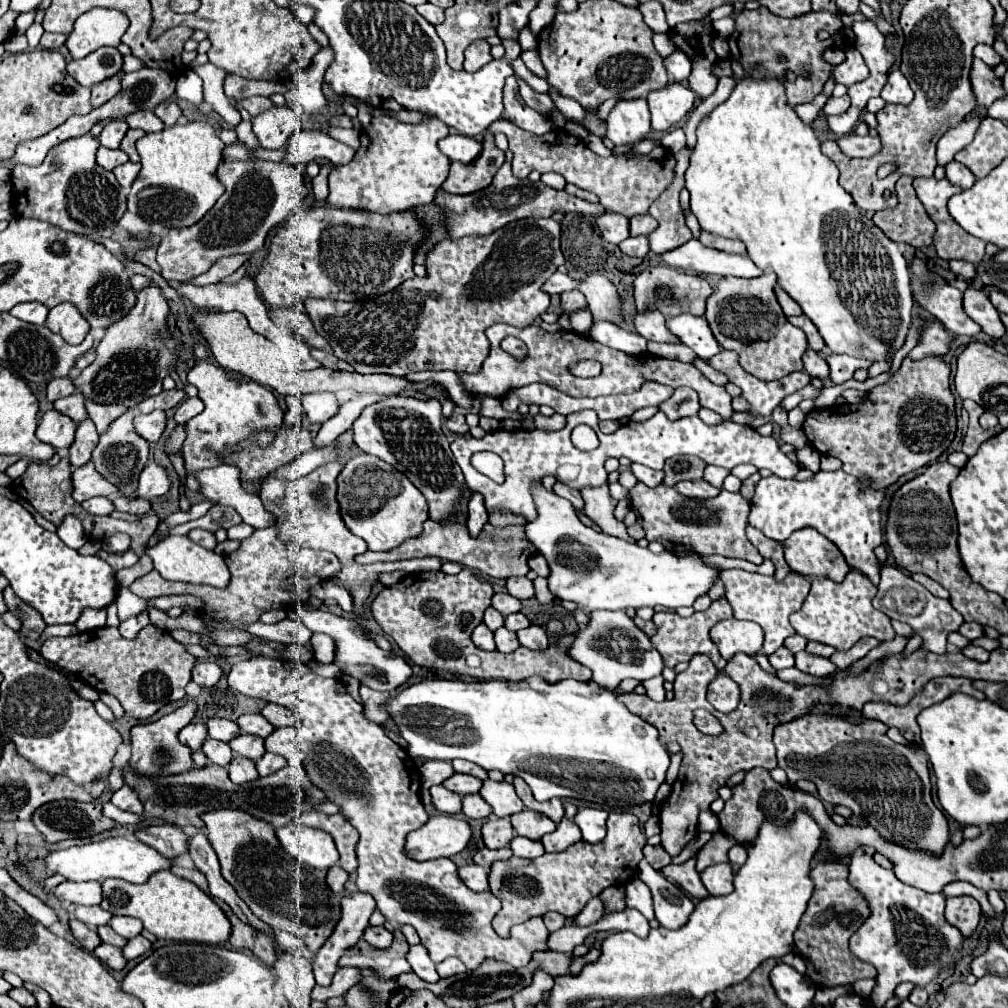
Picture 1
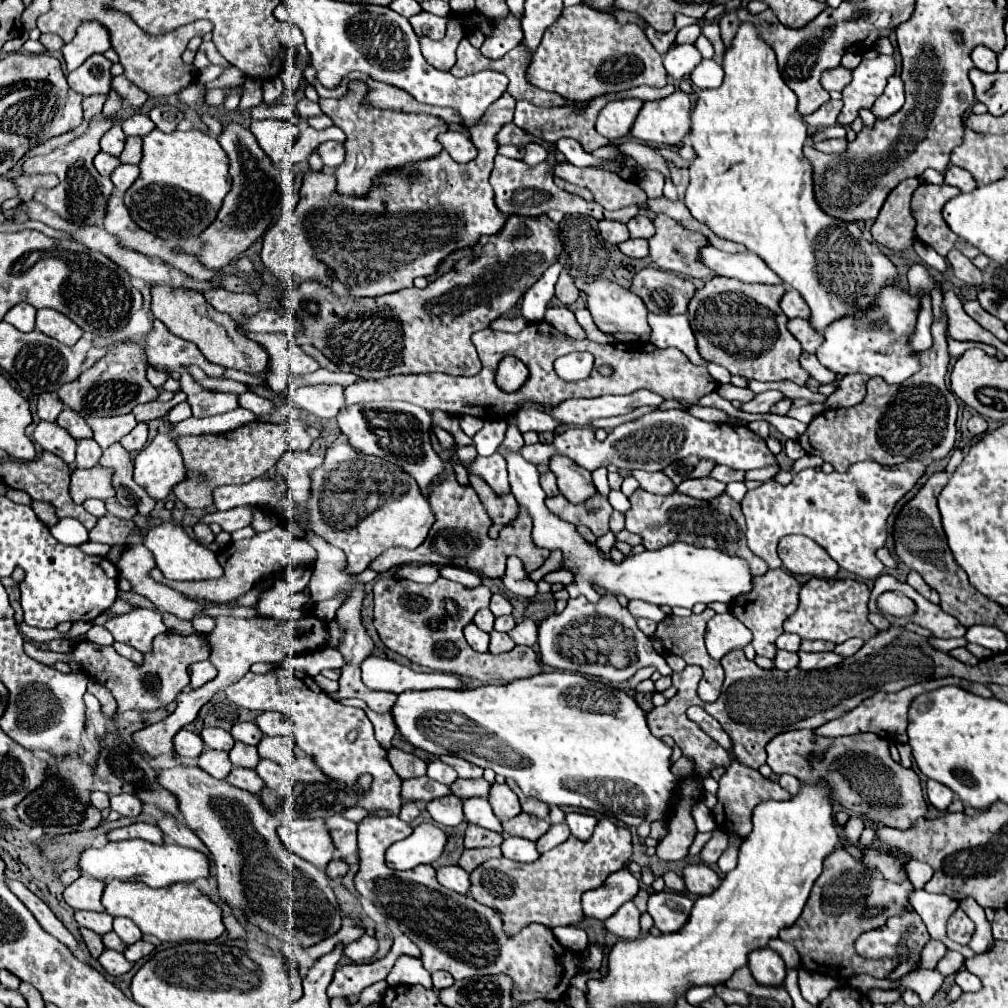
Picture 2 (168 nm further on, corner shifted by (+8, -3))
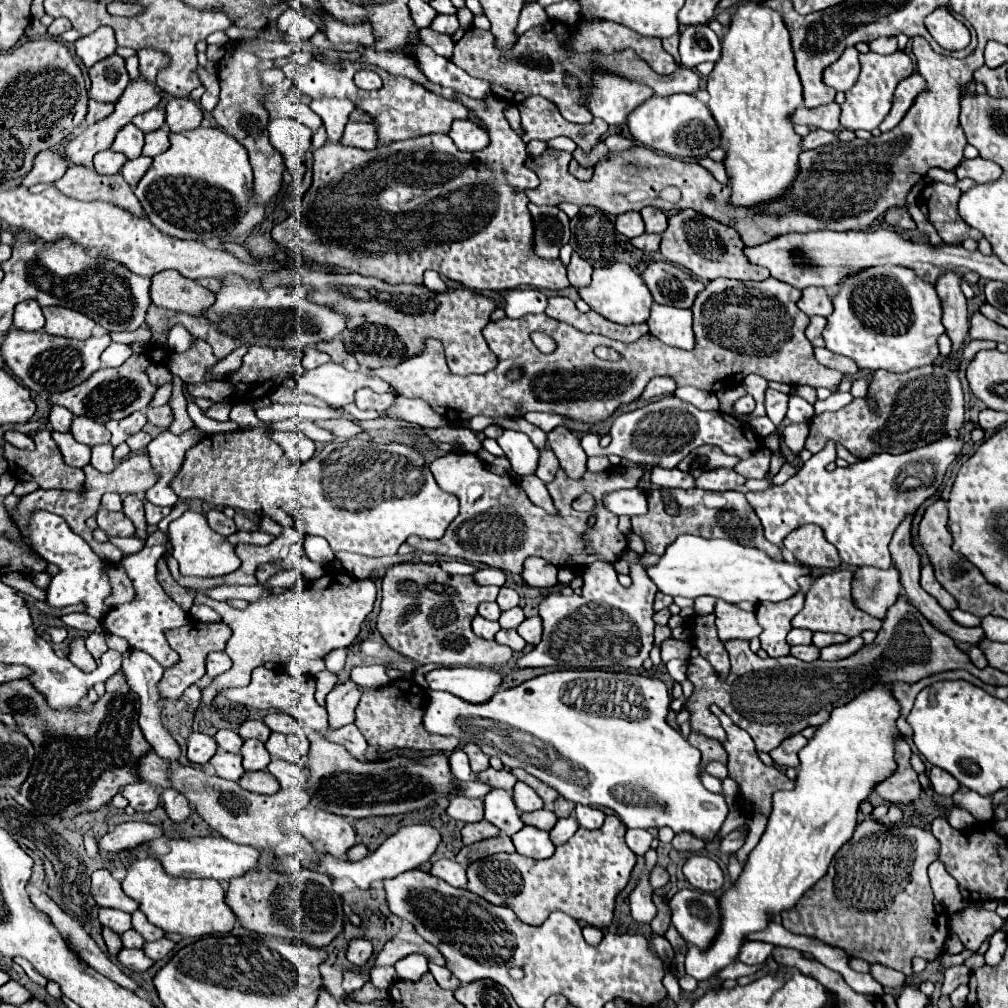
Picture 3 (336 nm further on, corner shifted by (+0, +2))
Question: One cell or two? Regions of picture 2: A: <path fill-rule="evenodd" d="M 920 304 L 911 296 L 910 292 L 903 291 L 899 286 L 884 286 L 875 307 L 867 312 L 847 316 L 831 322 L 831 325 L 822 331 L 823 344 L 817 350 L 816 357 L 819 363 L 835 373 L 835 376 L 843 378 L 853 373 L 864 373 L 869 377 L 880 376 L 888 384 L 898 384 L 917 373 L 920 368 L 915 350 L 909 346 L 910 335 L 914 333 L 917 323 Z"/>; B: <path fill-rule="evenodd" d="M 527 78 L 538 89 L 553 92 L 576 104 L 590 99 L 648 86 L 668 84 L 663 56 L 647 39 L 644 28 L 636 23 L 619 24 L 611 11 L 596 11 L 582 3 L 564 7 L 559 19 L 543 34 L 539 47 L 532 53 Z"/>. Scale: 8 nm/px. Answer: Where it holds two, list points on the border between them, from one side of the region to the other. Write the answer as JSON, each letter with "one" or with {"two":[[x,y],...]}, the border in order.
{"A":"one","B":"one"}

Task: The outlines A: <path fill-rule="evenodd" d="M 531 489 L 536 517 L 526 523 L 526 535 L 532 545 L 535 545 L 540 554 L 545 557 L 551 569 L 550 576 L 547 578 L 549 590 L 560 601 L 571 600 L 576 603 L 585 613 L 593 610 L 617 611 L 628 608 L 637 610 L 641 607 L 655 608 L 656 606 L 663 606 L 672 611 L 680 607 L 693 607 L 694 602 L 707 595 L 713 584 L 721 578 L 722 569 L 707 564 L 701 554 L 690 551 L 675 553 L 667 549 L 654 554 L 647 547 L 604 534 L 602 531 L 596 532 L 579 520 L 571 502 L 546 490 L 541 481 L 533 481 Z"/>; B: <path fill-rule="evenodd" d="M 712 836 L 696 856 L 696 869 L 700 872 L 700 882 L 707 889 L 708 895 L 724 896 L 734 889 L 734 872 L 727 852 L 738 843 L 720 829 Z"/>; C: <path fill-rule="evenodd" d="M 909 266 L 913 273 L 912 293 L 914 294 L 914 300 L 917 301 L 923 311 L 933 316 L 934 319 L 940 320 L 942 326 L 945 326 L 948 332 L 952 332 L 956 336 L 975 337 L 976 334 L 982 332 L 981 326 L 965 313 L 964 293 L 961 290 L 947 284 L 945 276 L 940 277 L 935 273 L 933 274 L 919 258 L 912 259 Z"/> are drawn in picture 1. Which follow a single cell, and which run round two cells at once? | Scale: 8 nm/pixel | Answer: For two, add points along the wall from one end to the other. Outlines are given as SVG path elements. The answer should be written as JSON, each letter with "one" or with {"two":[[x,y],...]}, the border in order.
{"A":"one","B":{"two":[[728,862],[712,863],[700,873]]},"C":"one"}

